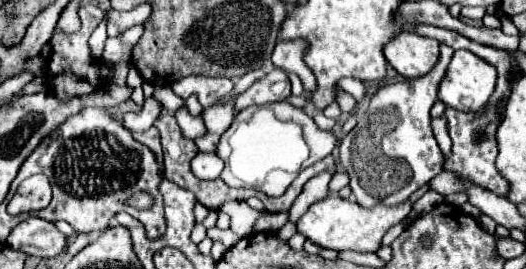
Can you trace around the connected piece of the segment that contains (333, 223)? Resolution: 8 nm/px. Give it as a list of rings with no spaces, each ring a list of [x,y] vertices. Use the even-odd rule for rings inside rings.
[[[339,195],[325,197],[317,203],[313,203],[307,213],[299,219],[297,231],[317,243],[319,247],[335,249],[335,251],[377,251],[383,235],[397,223],[405,221],[411,211],[411,203],[399,203],[395,207],[373,207],[373,209],[363,209],[359,207],[353,199],[341,199]]]

